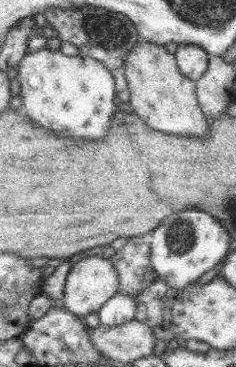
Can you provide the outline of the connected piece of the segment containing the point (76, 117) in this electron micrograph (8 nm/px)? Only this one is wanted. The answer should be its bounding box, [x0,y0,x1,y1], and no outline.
[17,50,120,140]

